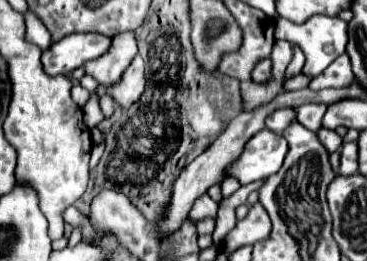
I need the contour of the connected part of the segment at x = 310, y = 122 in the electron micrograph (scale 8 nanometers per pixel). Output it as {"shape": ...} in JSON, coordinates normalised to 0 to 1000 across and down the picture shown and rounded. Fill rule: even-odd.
{"shape":[[[839,395],[809,418],[809,460],[845,502],[866,502],[877,448],[888,433],[886,398]]]}

